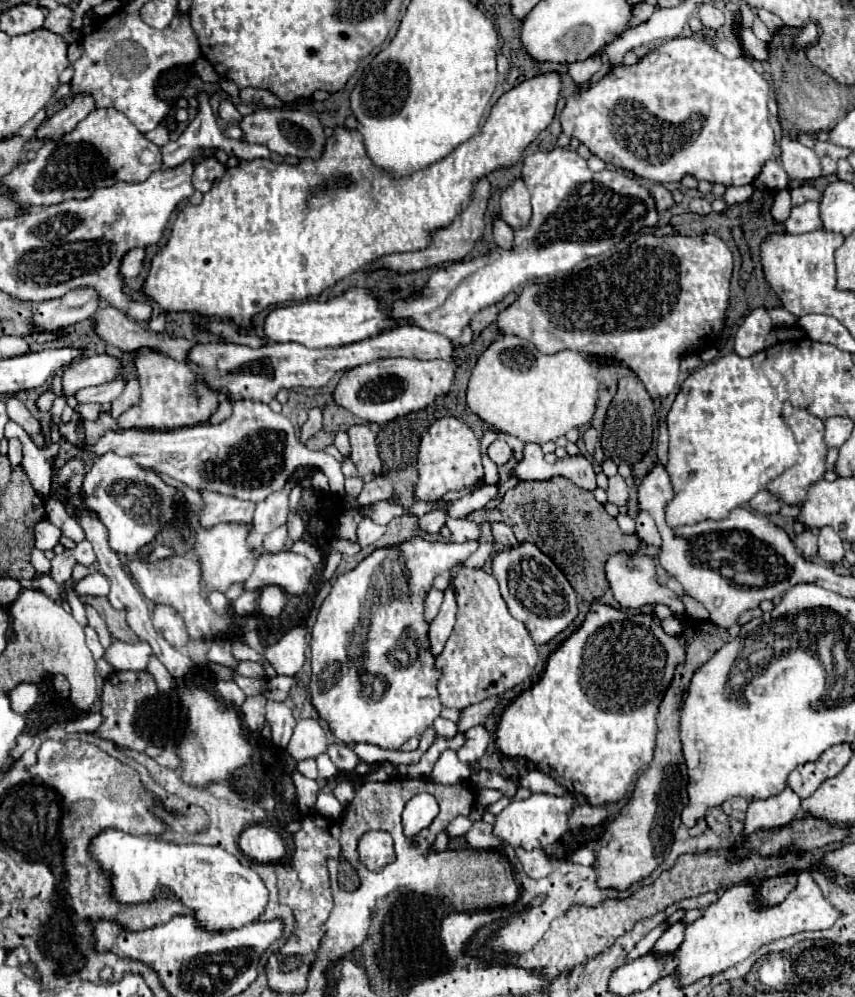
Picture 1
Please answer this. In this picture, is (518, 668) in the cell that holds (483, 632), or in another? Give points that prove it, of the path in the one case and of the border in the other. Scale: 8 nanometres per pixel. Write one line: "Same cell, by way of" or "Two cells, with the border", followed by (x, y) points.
Same cell, by way of (502, 666)

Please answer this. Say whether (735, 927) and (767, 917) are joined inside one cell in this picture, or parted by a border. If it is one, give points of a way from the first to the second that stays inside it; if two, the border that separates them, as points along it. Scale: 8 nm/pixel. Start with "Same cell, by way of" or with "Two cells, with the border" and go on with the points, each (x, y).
Same cell, by way of (764, 922)

